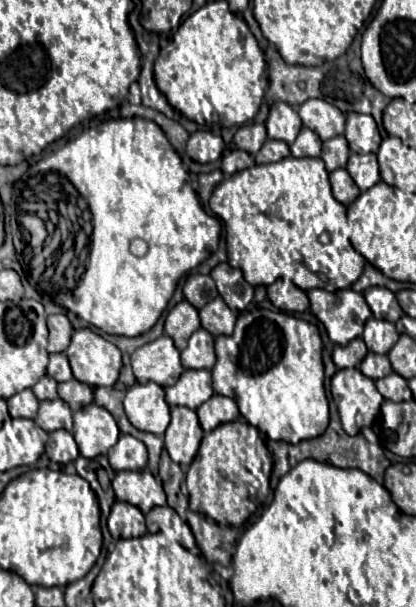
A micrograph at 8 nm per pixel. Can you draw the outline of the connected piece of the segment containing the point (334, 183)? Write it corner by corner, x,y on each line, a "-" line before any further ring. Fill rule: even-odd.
339,168
335,172
329,174
329,180
331,180
331,190
333,190
333,196
343,204
343,206
349,206
357,196
359,196
359,188
355,186
353,178
349,176
349,172
345,168

